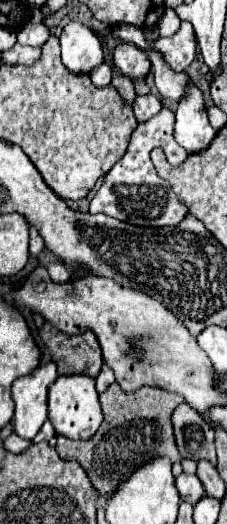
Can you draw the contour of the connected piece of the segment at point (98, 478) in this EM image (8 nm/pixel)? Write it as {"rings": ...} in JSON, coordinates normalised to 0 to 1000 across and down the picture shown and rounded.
{"rings":[[[489,733],[489,740],[436,752],[436,760],[463,782],[463,802],[419,832],[366,844],[330,844],[278,828],[251,828],[251,863],[278,874],[330,874],[366,889],[445,954],[480,954],[515,939],[515,927],[533,927],[612,889],[700,870],[744,870],[744,878],[797,882],[753,805],[762,782],[815,767],[797,752],[656,737],[612,740],[612,748],[551,752],[524,733]]]}

